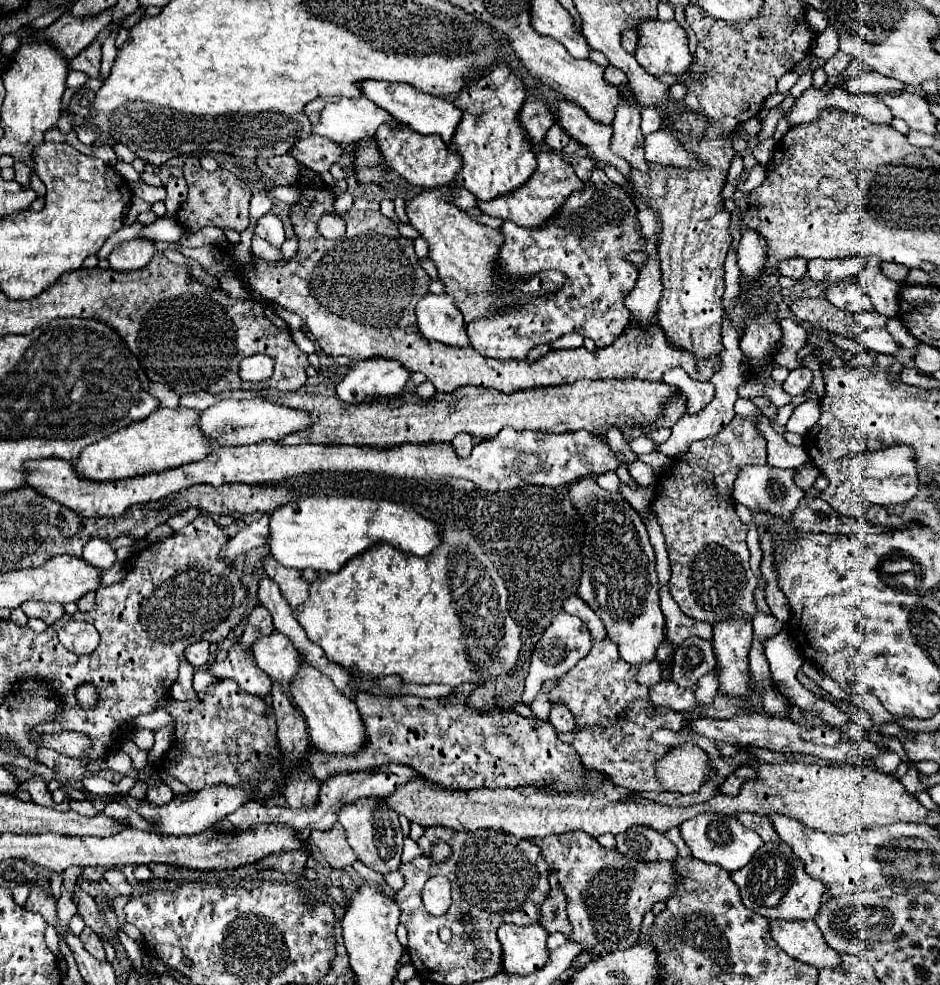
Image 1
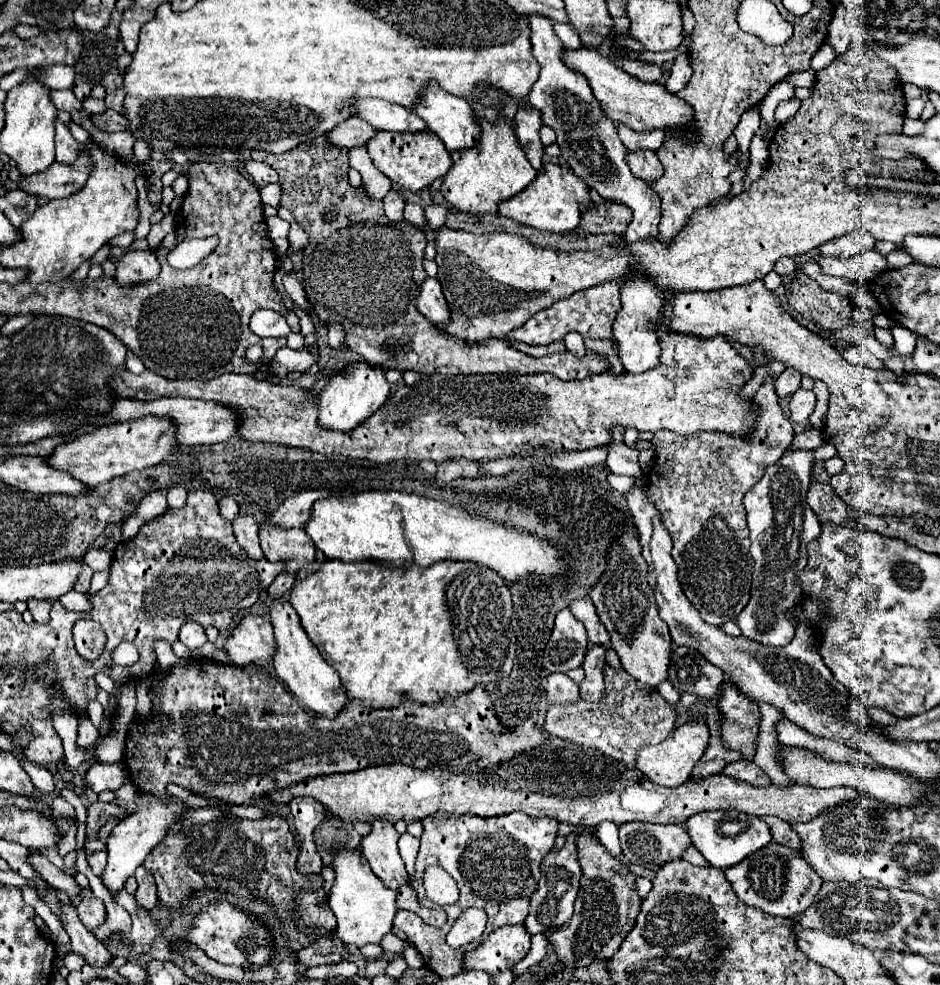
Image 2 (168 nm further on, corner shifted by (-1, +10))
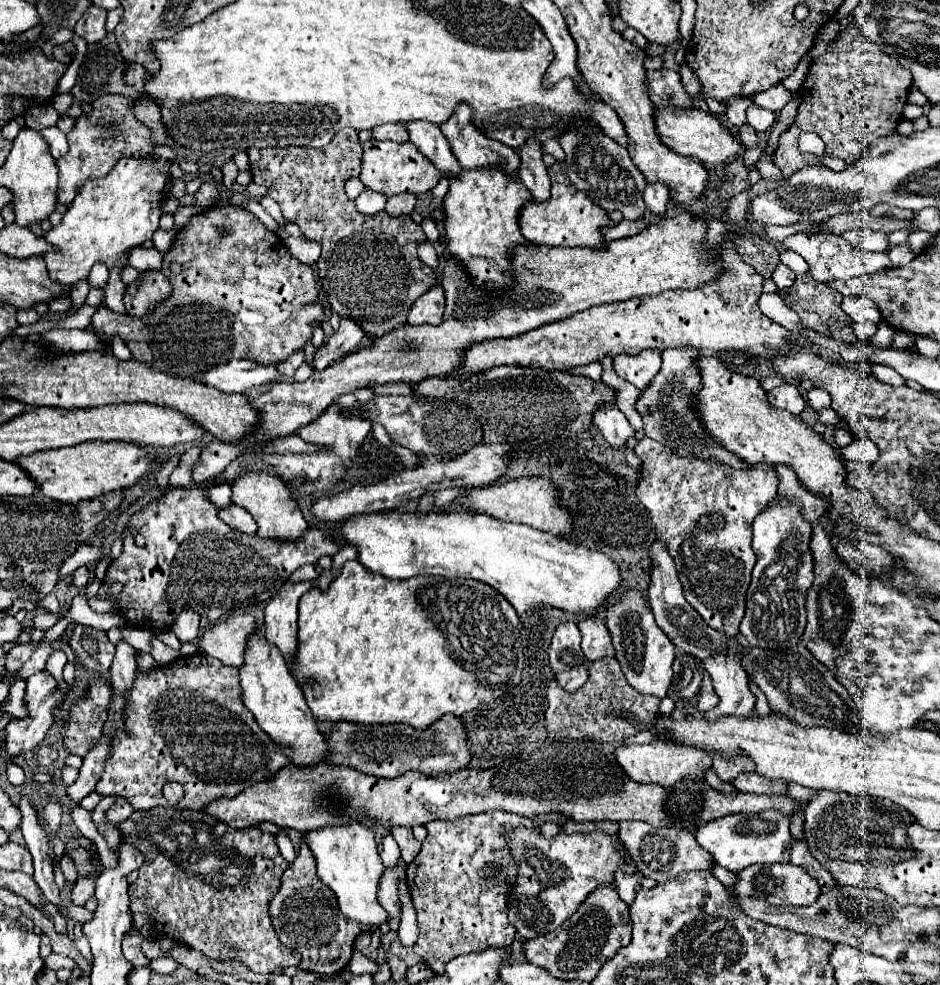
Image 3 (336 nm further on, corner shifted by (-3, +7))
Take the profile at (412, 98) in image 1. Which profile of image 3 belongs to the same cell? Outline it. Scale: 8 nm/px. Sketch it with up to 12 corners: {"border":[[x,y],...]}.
{"border":[[471,107],[441,125],[463,169],[517,175],[519,153],[479,133]]}

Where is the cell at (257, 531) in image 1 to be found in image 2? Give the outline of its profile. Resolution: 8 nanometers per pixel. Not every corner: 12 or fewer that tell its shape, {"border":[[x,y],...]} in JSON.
{"border":[[303,490],[269,514],[273,526],[299,528],[327,490]]}

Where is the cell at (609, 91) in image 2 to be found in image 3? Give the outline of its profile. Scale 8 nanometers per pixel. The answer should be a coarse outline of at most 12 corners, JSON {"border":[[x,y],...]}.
{"border":[[659,109],[661,141],[707,167],[733,163],[743,143],[701,109]]}

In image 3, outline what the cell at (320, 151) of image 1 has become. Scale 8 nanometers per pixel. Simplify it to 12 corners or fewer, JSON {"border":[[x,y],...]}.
{"border":[[379,125],[373,137],[379,141],[407,143],[409,135],[405,125]]}

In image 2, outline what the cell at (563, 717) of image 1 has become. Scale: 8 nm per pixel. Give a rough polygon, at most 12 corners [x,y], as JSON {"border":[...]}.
{"border":[[567,674],[547,678],[547,704],[579,700],[579,686]]}

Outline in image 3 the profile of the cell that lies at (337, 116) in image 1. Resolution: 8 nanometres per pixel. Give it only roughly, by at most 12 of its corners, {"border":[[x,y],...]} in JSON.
{"border":[[427,121],[405,125],[411,143],[449,179],[459,161],[441,129]]}

